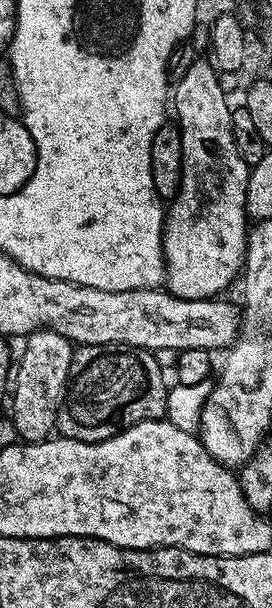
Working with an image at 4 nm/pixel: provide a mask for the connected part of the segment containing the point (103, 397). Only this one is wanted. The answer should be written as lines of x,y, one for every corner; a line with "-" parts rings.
126,344
80,345
73,354
69,383
61,409
57,412
56,431
67,440
99,442
111,438
132,424
162,419
167,410
169,388
157,360
158,357
147,348
132,348

